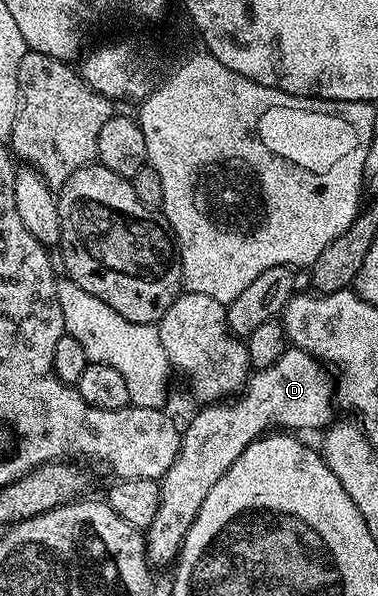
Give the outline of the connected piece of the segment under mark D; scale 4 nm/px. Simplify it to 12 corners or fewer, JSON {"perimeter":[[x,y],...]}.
{"perimeter":[[301,347],[201,406],[144,541],[176,561],[206,493],[269,429],[323,432],[334,379]]}

